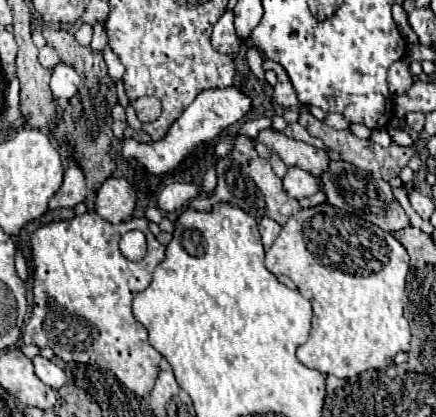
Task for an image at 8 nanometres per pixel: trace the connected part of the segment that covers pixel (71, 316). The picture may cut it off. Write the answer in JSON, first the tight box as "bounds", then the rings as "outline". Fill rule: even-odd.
{"bounds":[23,213,165,397],"outline":[[[97,213],[51,221],[31,235],[31,251],[35,263],[33,311],[23,341],[39,349],[51,347],[63,361],[111,371],[139,397],[149,395],[159,373],[161,353],[151,347],[147,329],[131,313],[133,295],[151,283],[155,267],[165,259],[165,245],[149,231],[149,221],[133,217],[113,225]],[[129,229],[139,229],[147,237],[147,257],[139,263],[129,261],[119,251],[119,239]]]}

